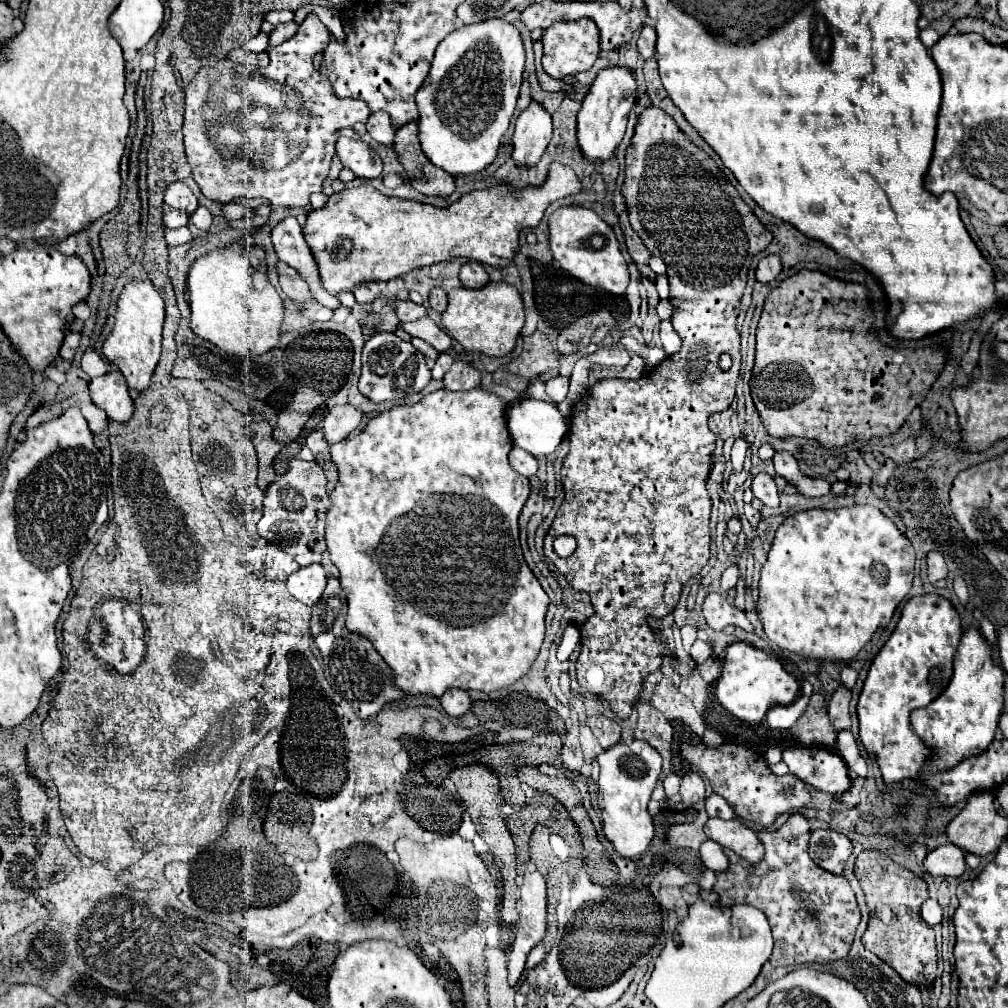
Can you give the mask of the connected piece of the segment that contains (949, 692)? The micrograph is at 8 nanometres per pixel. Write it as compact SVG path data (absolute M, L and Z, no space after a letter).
M974 627L964 629L960 645L954 653L954 675L944 693L930 705L912 711L910 721L922 741L926 741L936 753L924 765L922 773L940 773L952 769L968 755L984 751L998 727L998 719L1004 703L1004 671L994 661L994 647Z

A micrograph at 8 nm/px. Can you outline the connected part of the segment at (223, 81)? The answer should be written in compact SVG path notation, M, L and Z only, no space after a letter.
M308 15L288 41L268 49L270 63L262 71L232 63L228 59L198 71L198 75L186 87L184 147L194 181L206 199L230 203L240 197L264 197L272 205L306 207L310 203L308 197L322 189L322 183L328 177L330 161L336 153L336 131L342 127L352 127L358 121L364 123L370 115L366 103L356 99L336 99L332 95L332 87L328 87L328 81L314 69L312 57L324 51L328 43L328 29L316 15Z

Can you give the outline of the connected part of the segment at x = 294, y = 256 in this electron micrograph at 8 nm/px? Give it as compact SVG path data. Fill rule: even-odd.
M286 217L272 229L272 245L278 259L286 261L288 265L294 265L304 275L304 279L312 283L312 295L316 295L316 299L322 305L330 309L340 307L340 301L336 297L328 295L326 291L320 291L320 281L316 279L316 267L312 267L312 257L308 255L308 245L304 243L302 227L298 225L296 217Z

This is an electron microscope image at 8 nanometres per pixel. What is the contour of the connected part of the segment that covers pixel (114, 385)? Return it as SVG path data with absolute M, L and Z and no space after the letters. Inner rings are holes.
M110 371L90 381L90 399L112 421L128 421L134 413L134 403L128 393L128 385L120 371Z

